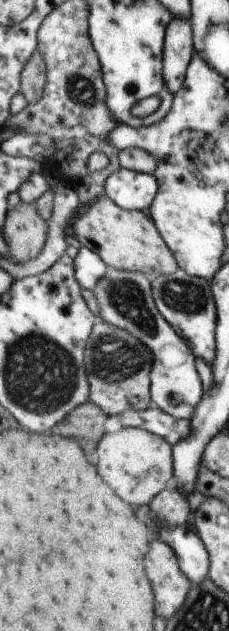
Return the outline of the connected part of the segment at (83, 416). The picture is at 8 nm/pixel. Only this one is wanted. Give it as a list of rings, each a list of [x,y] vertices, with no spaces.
[[[86,402],[84,406],[74,409],[68,417],[65,418],[58,428],[60,436],[72,436],[76,442],[86,446],[86,454],[94,458],[94,452],[97,449],[99,440],[105,435],[104,422],[108,414],[102,412],[100,406],[94,402]]]

